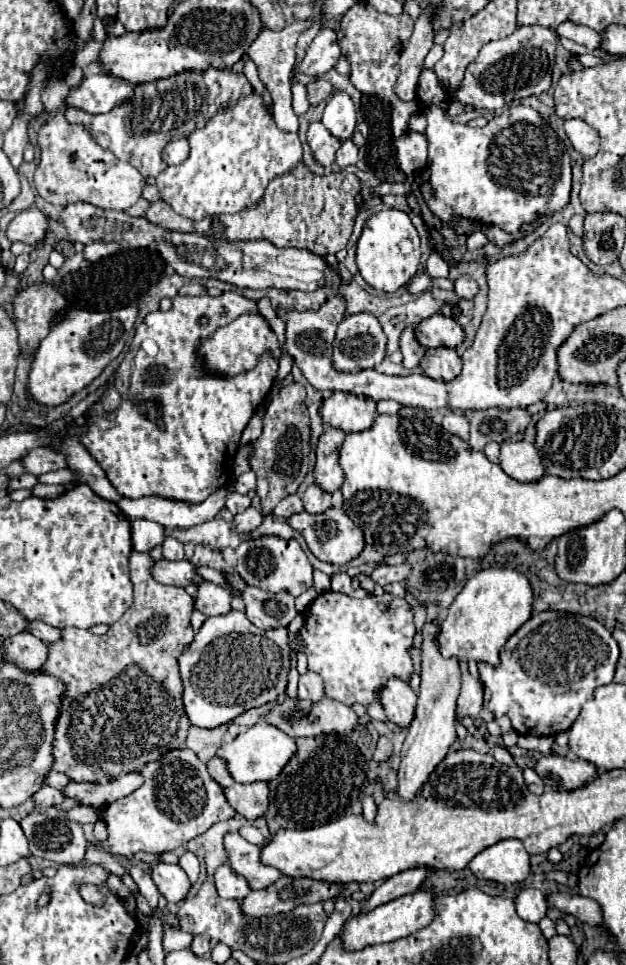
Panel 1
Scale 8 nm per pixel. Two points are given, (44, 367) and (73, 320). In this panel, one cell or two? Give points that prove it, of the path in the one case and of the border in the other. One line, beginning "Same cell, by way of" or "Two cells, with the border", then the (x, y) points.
Same cell, by way of (52, 346)

